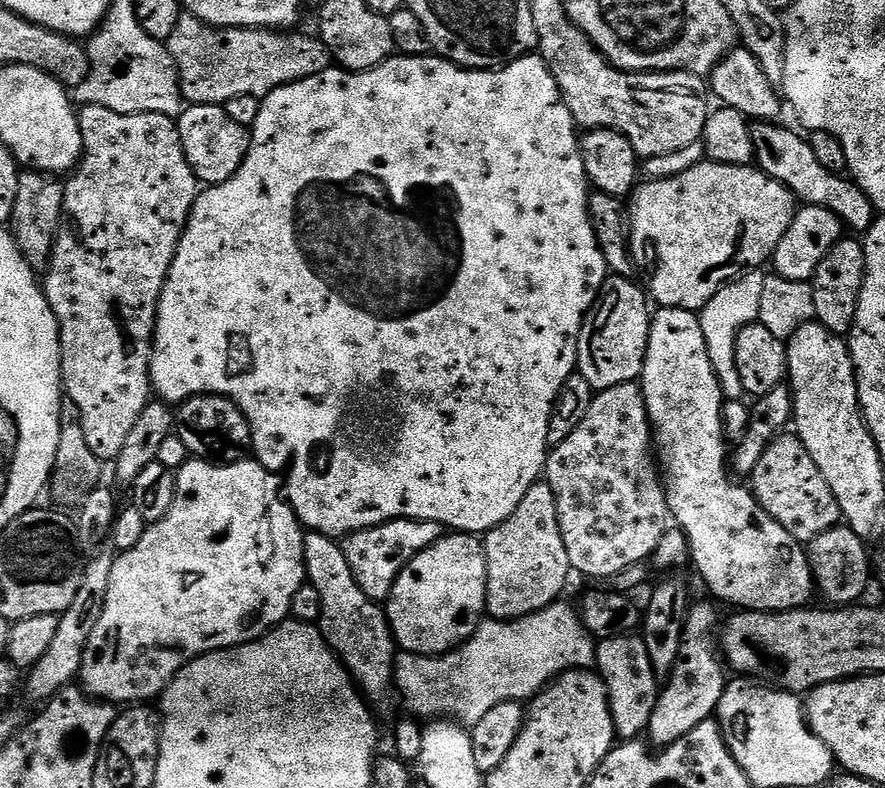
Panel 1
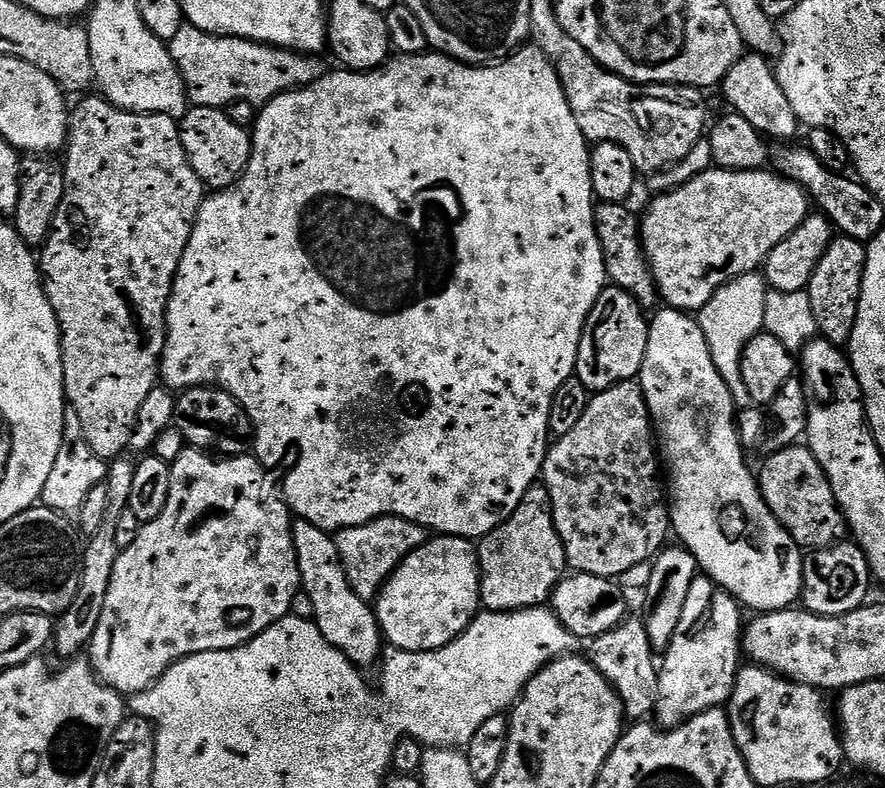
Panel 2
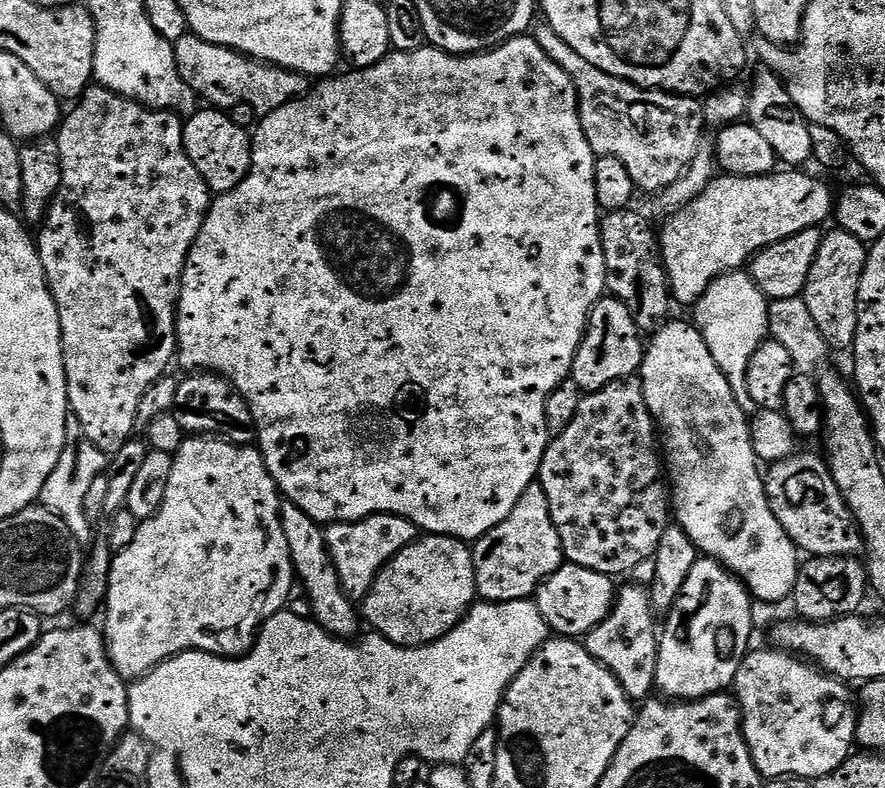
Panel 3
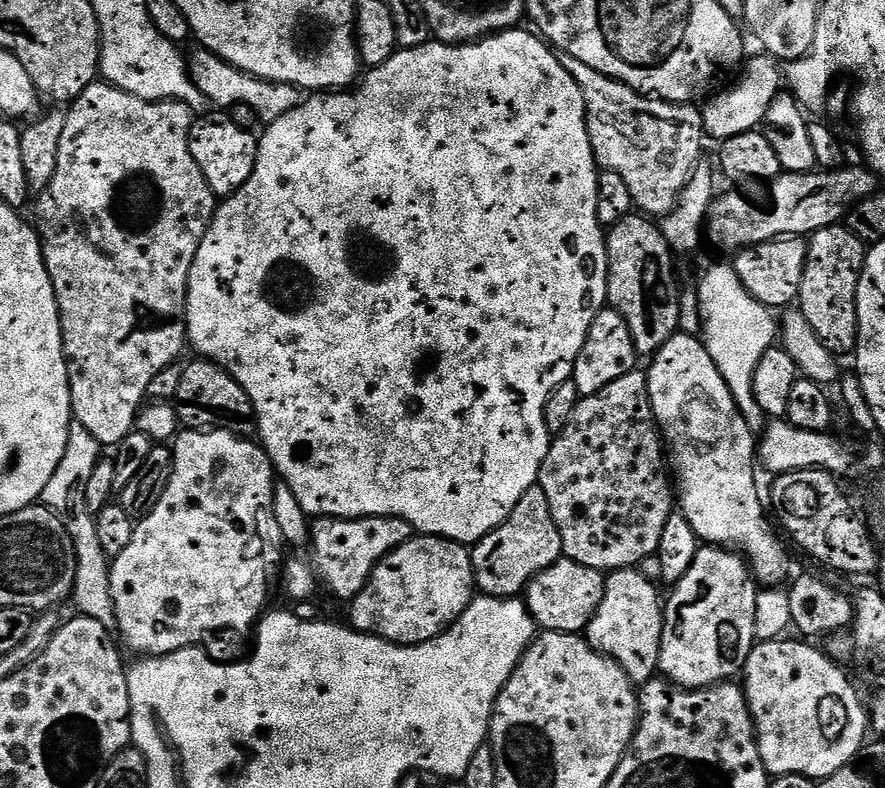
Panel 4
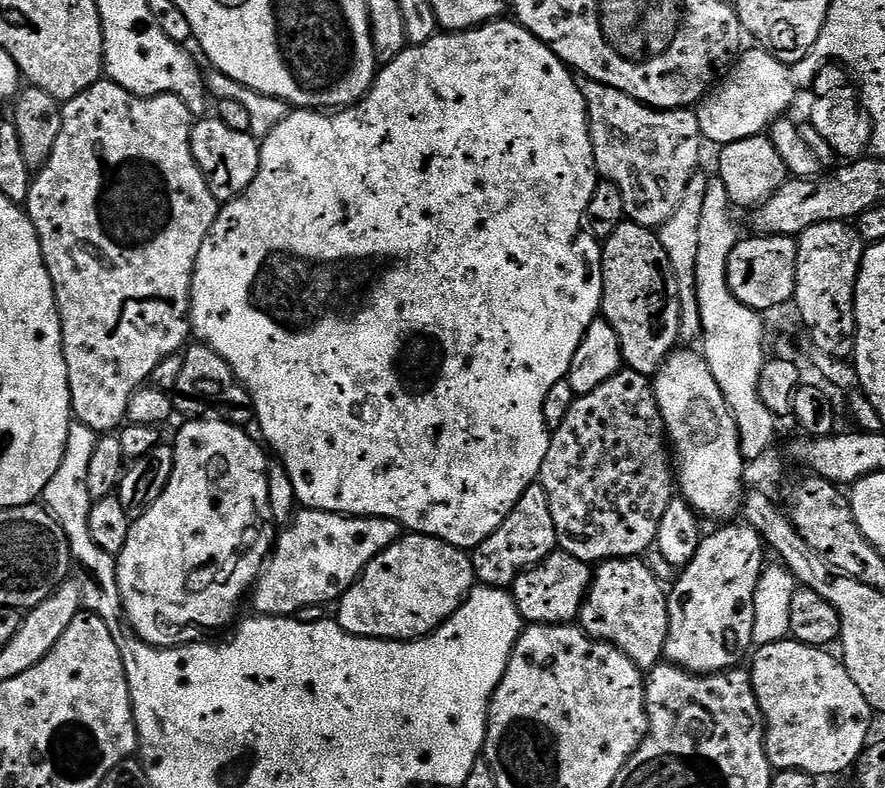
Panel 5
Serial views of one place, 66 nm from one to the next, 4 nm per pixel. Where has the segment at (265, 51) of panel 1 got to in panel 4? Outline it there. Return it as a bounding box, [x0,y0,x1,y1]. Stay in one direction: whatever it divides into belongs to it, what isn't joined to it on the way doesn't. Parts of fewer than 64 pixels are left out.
[187,51,306,126]

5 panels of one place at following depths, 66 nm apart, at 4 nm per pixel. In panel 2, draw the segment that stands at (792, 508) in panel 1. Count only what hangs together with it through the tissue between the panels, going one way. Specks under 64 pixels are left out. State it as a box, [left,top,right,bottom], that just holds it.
[758,446,846,549]

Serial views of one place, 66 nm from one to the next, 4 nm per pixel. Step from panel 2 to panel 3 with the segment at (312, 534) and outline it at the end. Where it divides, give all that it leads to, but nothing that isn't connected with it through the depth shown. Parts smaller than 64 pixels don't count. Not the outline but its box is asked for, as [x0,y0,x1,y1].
[280,503,362,638]

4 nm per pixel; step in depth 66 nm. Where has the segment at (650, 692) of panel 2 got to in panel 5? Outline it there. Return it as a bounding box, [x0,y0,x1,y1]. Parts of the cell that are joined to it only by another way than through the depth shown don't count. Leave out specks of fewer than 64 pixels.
[578,558,668,670]

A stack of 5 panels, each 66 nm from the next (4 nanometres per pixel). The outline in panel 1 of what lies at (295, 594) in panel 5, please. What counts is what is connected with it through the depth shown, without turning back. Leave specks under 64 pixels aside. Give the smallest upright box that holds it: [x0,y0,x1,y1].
[342,520,445,602]

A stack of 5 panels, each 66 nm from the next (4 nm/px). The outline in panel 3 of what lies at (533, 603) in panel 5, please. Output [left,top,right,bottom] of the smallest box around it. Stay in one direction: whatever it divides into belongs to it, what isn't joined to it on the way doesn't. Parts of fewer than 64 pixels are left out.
[535,563,618,638]

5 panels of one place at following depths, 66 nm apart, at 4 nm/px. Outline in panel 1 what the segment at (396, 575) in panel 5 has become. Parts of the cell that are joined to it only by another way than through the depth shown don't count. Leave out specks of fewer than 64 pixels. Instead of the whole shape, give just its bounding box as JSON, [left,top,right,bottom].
[386,532,488,656]

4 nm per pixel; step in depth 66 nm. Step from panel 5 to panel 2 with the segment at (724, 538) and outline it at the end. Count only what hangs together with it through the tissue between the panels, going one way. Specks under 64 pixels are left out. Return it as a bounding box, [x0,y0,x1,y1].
[654,574,742,729]

